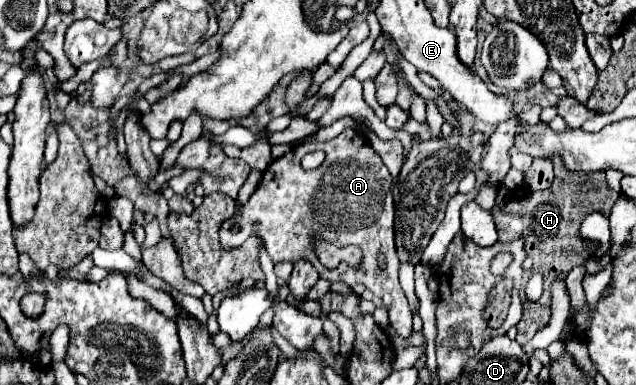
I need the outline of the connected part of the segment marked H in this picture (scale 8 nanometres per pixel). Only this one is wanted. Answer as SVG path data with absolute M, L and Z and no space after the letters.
M558 161L558 163L554 163L554 183L552 183L550 189L546 189L546 191L526 191L526 195L520 193L520 191L514 191L512 197L506 201L506 205L490 209L490 213L496 221L498 239L500 241L516 241L518 237L522 237L524 239L524 251L534 261L532 271L544 275L544 295L542 295L542 299L534 305L526 303L522 319L516 325L518 327L516 341L520 345L526 345L532 339L534 333L538 333L542 327L546 327L546 323L550 319L550 313L552 313L550 311L550 303L552 303L550 285L558 277L566 277L572 267L582 265L592 255L592 251L600 245L600 243L588 241L580 235L582 221L594 211L608 217L616 199L618 199L618 193L610 191L602 171L580 177L580 173L568 171Z

